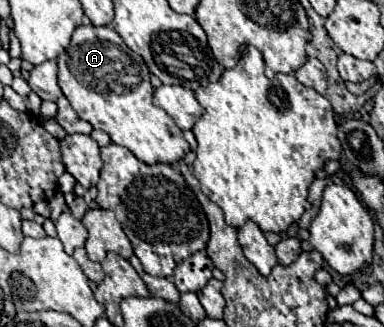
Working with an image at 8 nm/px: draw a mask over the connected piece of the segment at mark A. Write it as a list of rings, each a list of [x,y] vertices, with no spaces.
[[[81,25],[75,29],[71,43],[57,57],[57,83],[71,107],[93,129],[105,131],[113,143],[127,147],[147,165],[175,163],[189,151],[189,143],[175,121],[151,103],[153,87],[143,57],[133,53],[111,25]]]

